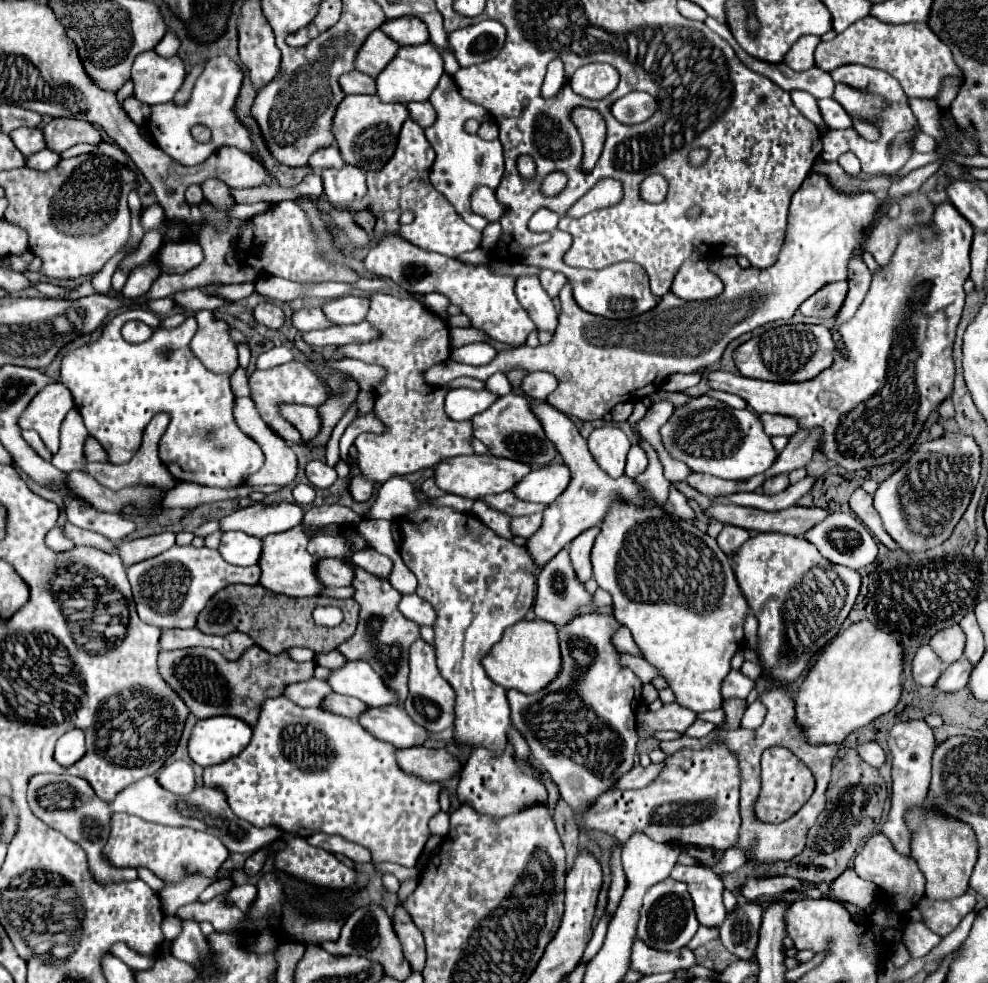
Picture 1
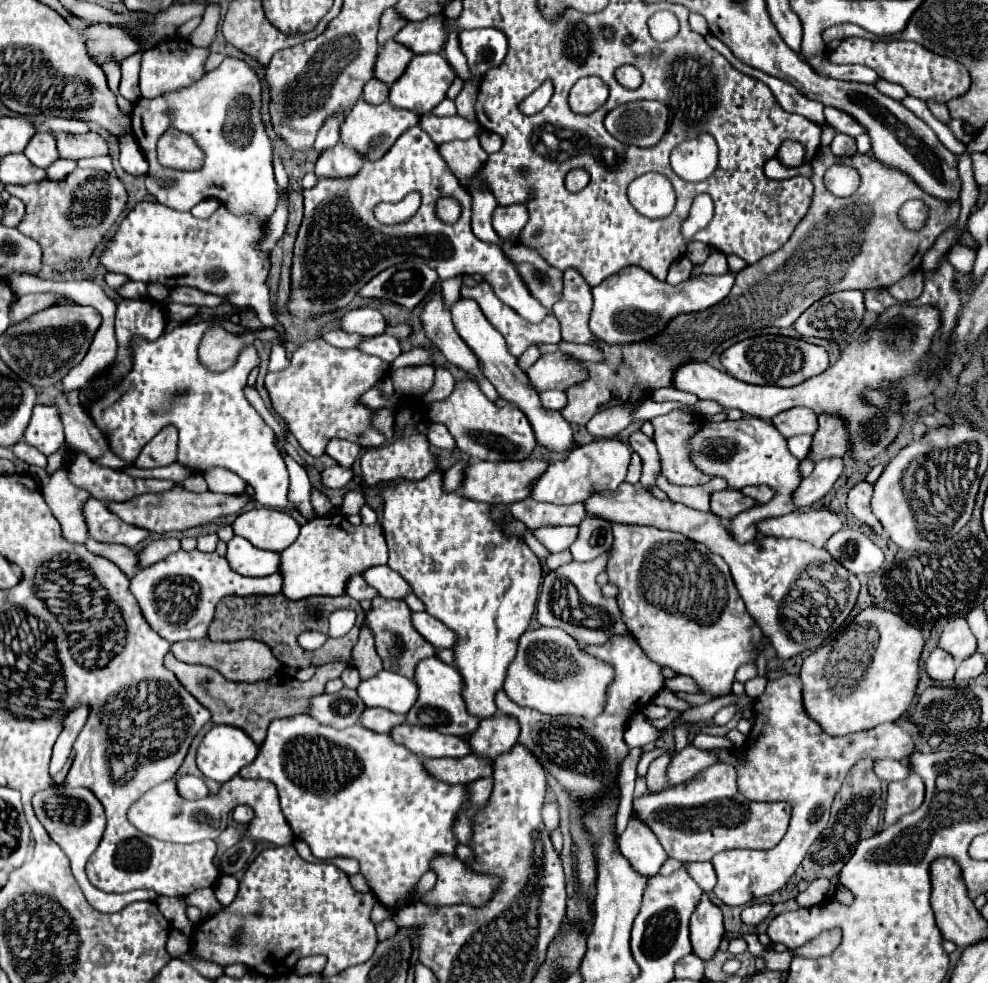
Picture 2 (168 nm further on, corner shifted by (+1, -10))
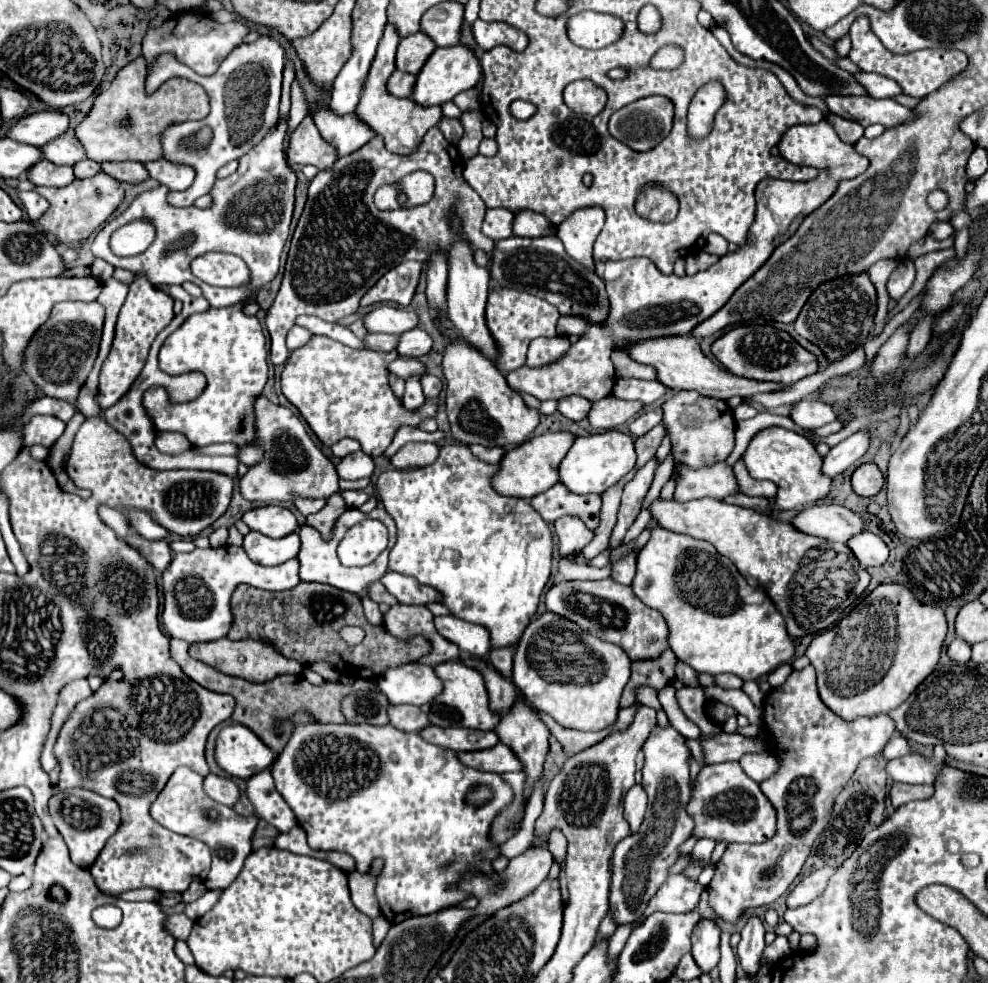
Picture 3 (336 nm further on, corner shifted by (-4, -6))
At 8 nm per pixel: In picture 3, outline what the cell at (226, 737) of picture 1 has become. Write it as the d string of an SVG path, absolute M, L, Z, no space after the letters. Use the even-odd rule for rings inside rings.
M226 726L216 740L216 762L230 776L248 780L254 774L270 768L274 760L276 754L246 726Z

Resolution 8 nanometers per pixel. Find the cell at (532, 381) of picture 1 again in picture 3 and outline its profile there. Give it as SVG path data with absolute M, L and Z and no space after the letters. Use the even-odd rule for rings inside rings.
M572 396L572 398L562 398L562 400L558 400L558 410L560 410L566 418L570 418L570 420L574 420L574 422L584 420L584 418L588 416L588 412L590 412L590 406L592 406L592 402L586 400L586 398L582 398L582 396Z

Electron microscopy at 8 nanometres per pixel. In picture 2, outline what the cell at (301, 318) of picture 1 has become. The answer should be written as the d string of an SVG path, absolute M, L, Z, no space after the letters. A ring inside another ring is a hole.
M331 330L331 332L323 334L323 340L329 342L331 346L337 346L337 348L357 348L357 344L363 340L363 336L347 334L343 330Z

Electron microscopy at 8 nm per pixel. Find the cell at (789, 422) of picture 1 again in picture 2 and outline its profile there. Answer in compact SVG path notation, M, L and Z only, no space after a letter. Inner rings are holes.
M801 406L793 410L785 410L783 414L777 414L777 418L773 418L771 422L783 438L791 438L799 434L815 434L817 430L815 412L809 408L801 408Z

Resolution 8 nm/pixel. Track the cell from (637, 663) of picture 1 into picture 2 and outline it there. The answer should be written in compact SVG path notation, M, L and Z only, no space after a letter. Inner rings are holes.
M675 676L675 678L669 678L665 680L665 688L673 690L673 692L689 692L689 694L697 694L697 686L693 682L693 678L689 676Z

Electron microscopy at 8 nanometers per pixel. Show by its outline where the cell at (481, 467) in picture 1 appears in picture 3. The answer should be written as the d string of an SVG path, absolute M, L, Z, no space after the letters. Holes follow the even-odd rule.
M546 432L540 436L534 436L526 440L522 446L516 446L508 450L500 462L500 470L492 480L494 490L498 490L504 496L518 496L518 498L534 498L536 494L552 488L558 478L558 466L570 446L574 444L576 436L570 432Z

